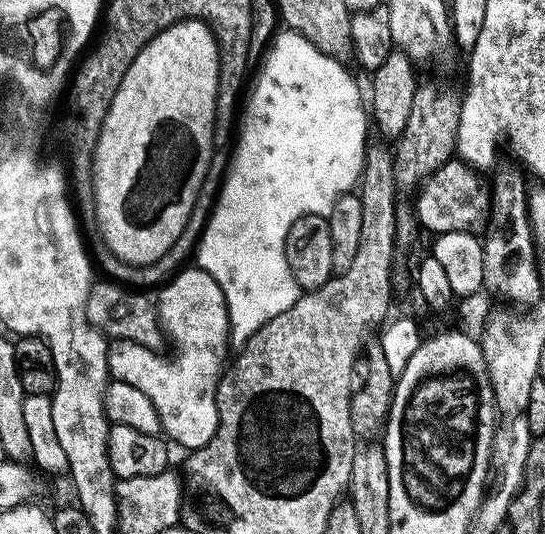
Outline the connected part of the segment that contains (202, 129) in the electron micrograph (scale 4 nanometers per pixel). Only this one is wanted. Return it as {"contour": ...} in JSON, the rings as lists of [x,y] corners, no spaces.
{"contour":[[[200,19],[178,21],[175,25],[163,30],[145,44],[143,51],[131,63],[127,75],[123,75],[123,83],[119,83],[119,91],[109,108],[109,114],[105,122],[101,124],[101,133],[97,136],[97,147],[93,150],[93,203],[97,207],[96,228],[101,231],[101,238],[107,243],[107,247],[120,261],[126,261],[128,265],[150,265],[155,263],[183,235],[183,231],[189,226],[194,216],[193,204],[197,201],[197,192],[209,173],[209,160],[213,157],[215,142],[213,139],[213,112],[217,109],[217,79],[219,76],[219,50],[217,39],[213,36],[213,30]]]}

